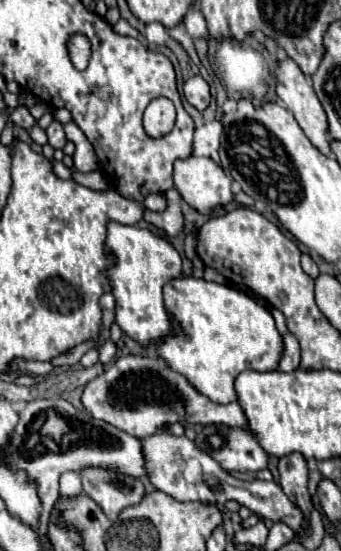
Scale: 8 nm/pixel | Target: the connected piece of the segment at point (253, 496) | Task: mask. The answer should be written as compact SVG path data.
M158 429L156 435L142 441L144 443L144 457L148 467L148 477L152 485L158 491L164 491L166 495L174 497L176 501L202 501L202 503L216 503L216 501L236 501L244 507L248 507L252 513L270 519L274 523L282 521L290 525L294 531L300 531L302 527L302 513L300 509L284 495L278 483L274 481L240 481L220 469L220 465L200 451L194 441L186 437L174 437L168 435L166 429Z

